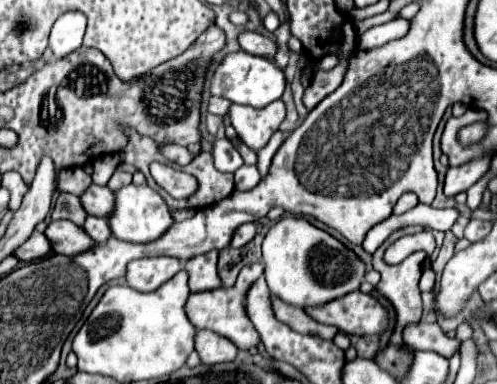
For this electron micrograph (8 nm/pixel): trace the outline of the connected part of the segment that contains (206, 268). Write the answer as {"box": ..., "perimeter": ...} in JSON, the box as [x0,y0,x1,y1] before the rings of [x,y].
{"box":[185,251,221,293],"perimeter":[[[209,251],[207,255],[197,255],[185,263],[189,273],[189,289],[191,293],[201,293],[209,289],[221,287],[221,279],[217,275],[217,251]]]}

